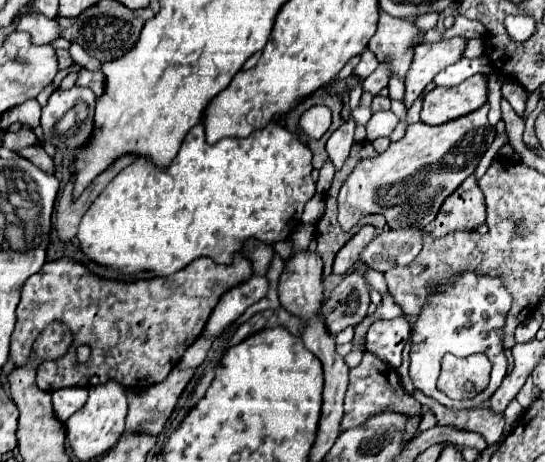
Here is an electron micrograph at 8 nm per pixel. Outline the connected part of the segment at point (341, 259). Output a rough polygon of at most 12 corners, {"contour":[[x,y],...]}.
{"contour":[[372,225],[362,227],[336,255],[334,273],[346,275],[374,239]]}

